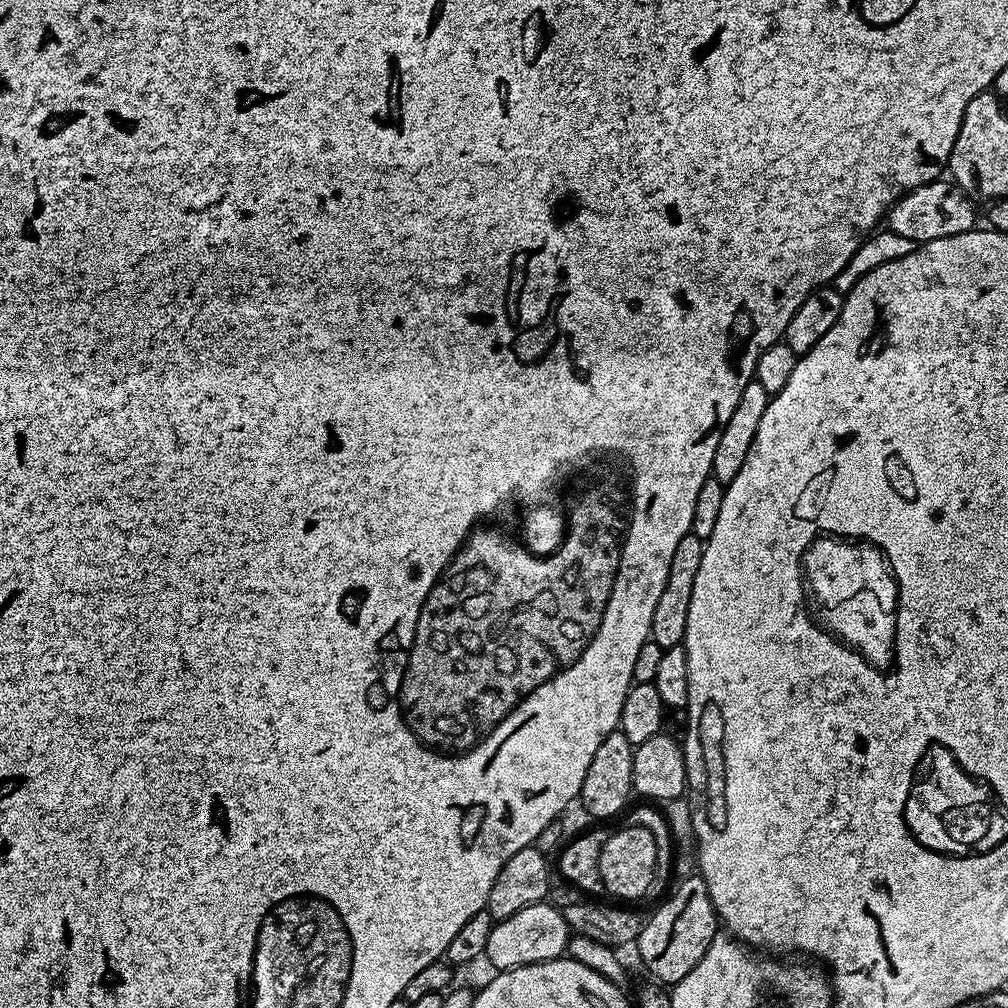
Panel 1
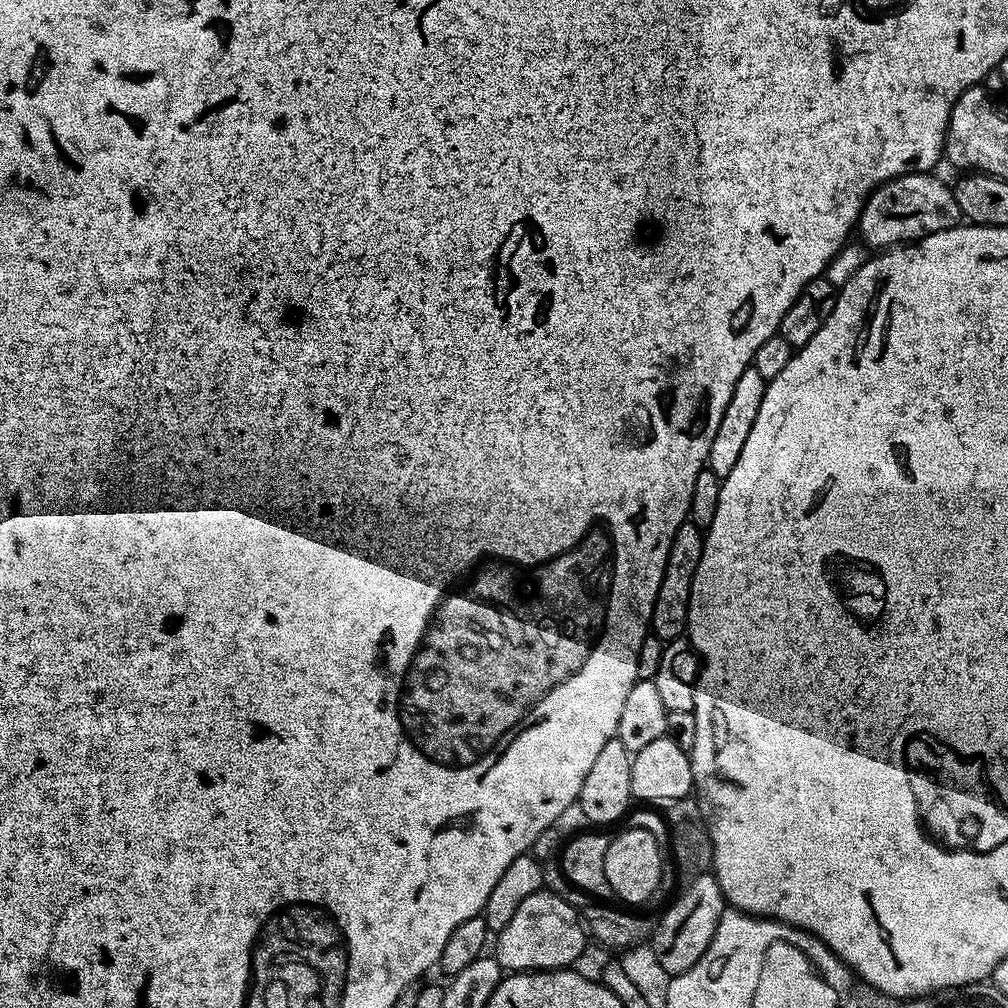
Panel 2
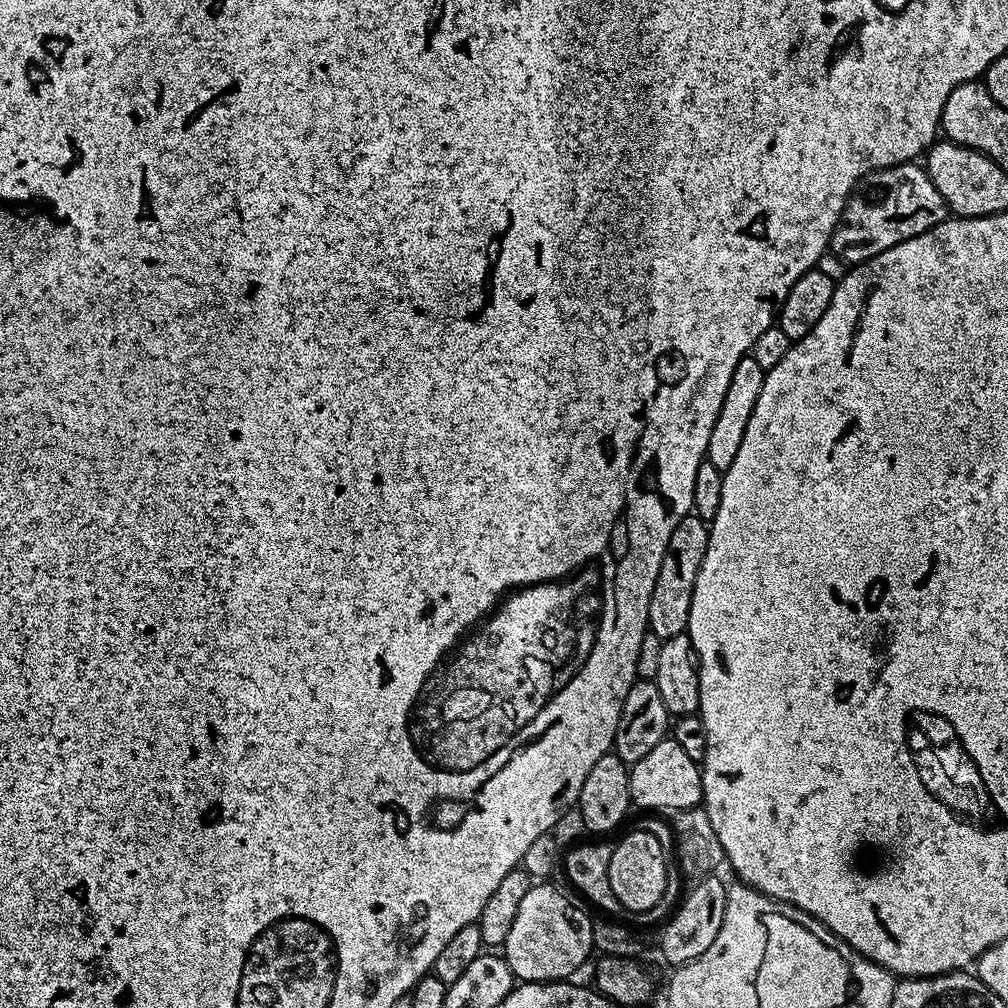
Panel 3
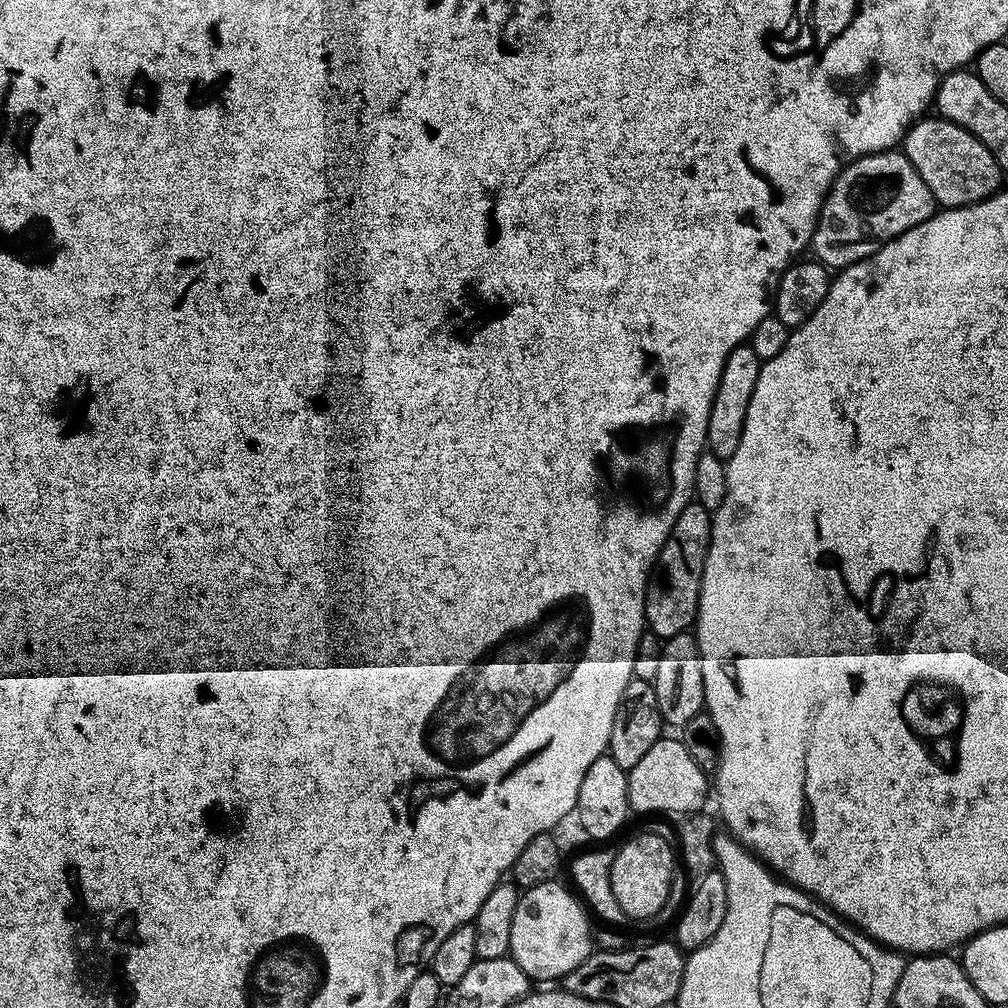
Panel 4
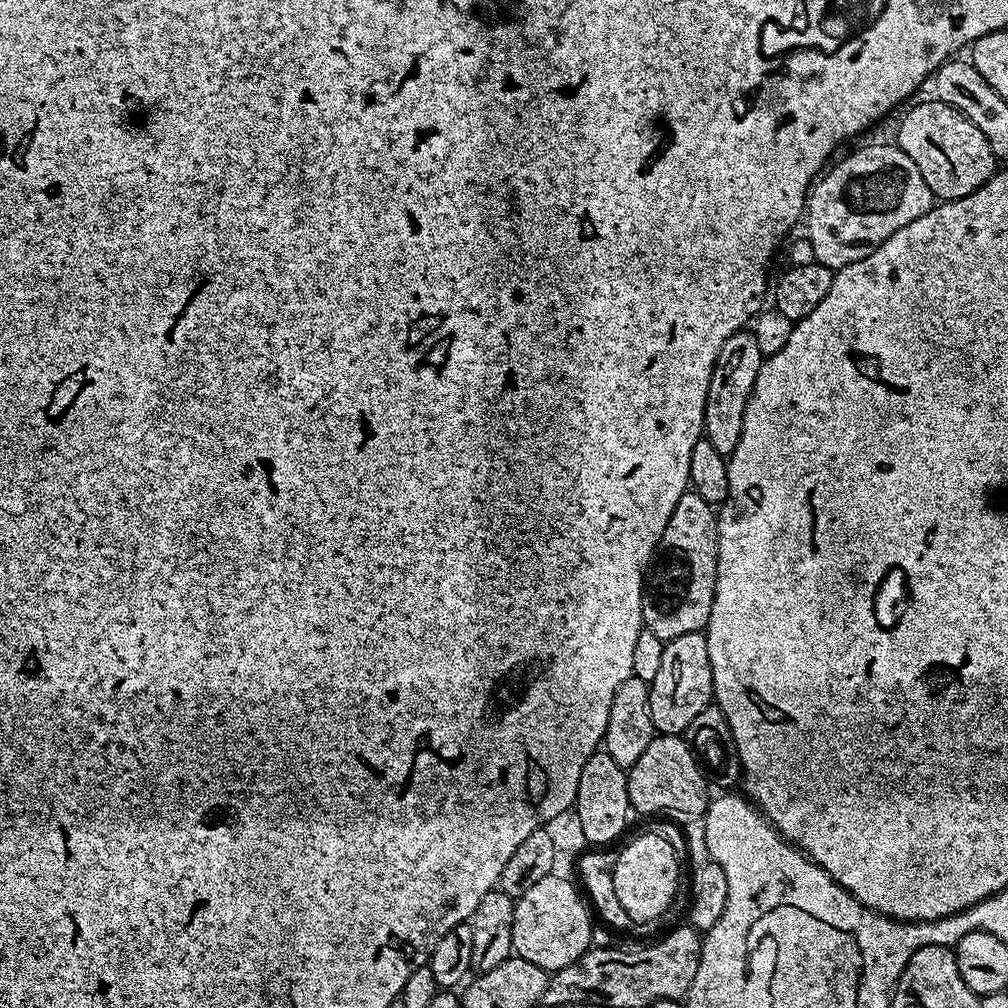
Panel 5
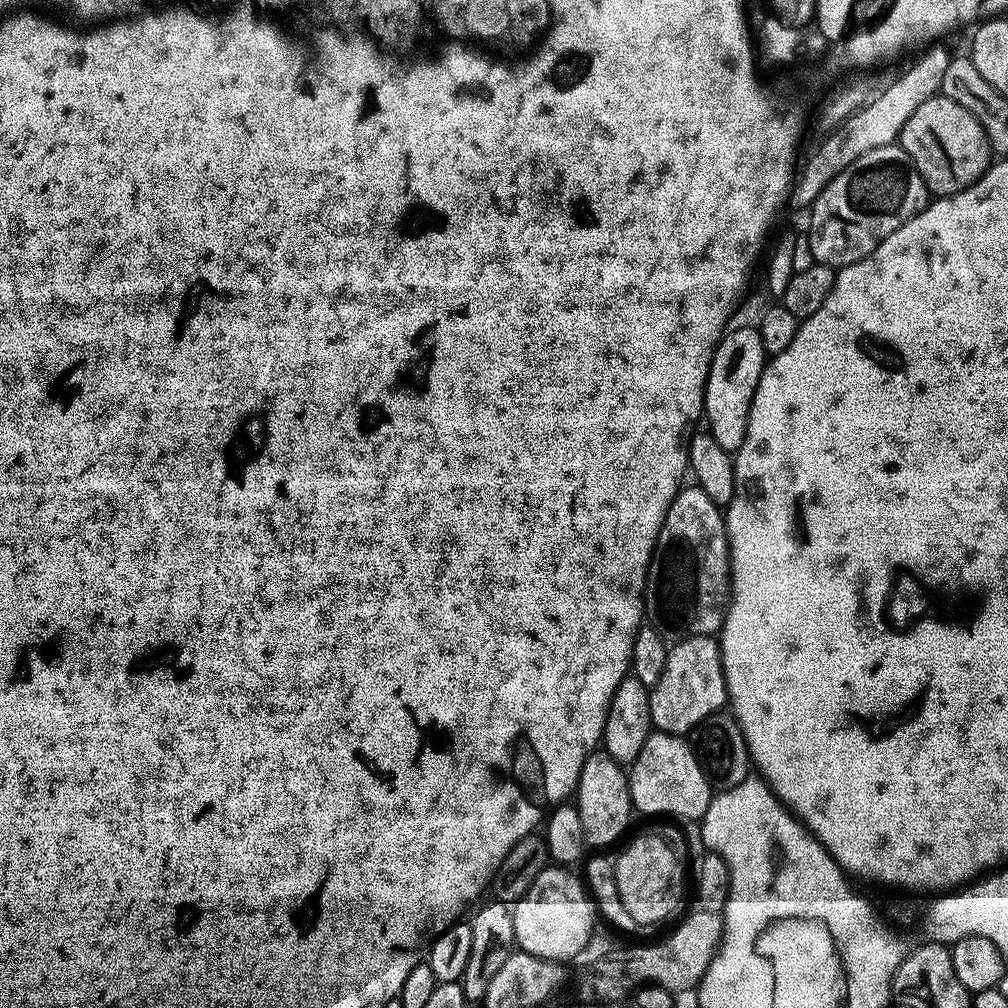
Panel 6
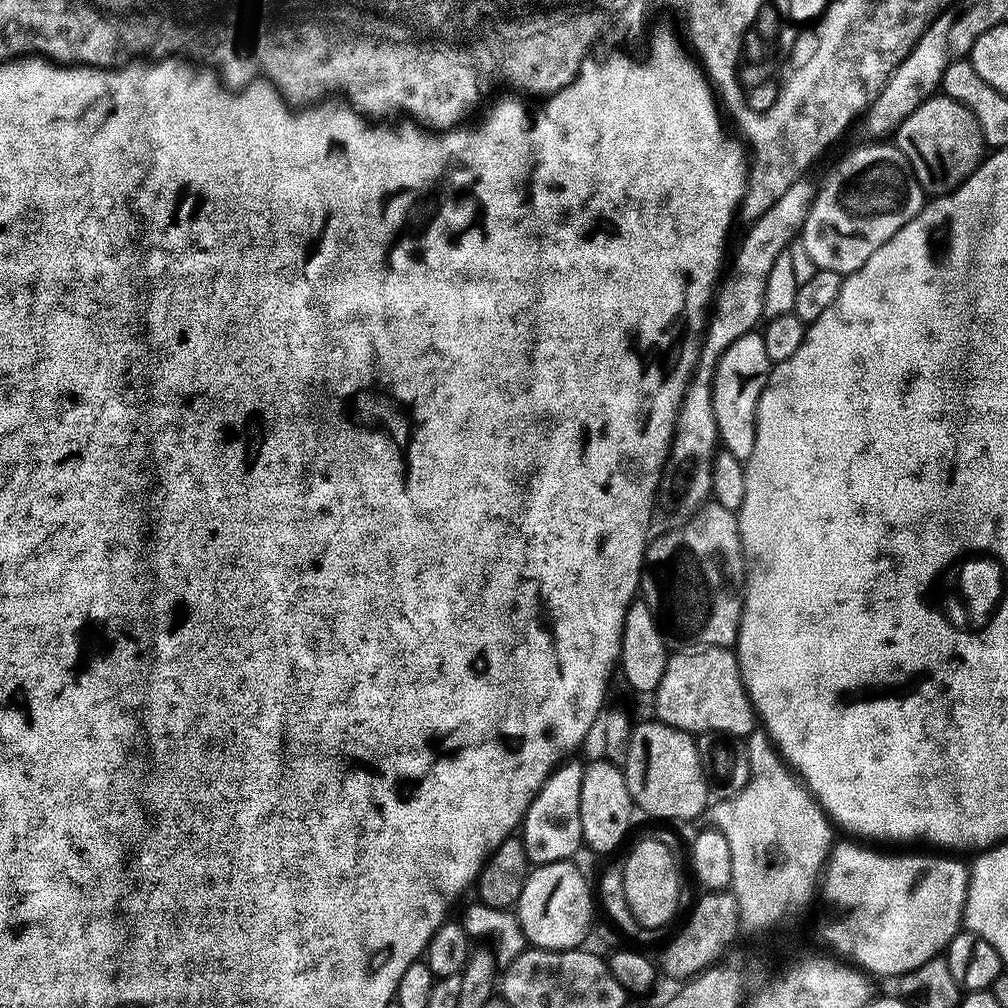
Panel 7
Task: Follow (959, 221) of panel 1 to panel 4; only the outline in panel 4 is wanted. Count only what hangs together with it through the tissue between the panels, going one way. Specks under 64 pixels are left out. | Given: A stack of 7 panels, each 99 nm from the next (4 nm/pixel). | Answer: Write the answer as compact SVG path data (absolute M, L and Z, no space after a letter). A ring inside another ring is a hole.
M889 150L875 152L869 156L860 156L851 164L846 164L840 169L836 181L833 182L832 187L828 189L827 196L824 197L820 219L817 220L816 229L812 235L811 255L829 270L849 268L854 262L874 256L881 242L893 240L906 230L926 222L926 218L930 218L937 208L936 199L930 194L926 182L922 182L918 170L914 170L914 166L908 161L903 151Z

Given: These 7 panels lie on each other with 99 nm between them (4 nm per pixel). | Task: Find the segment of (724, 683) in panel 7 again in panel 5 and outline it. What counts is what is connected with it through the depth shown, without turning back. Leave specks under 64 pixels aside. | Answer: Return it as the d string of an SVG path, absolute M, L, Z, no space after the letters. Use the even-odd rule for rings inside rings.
M704 632L682 634L682 638L667 641L662 650L662 663L658 674L648 685L650 694L650 718L657 733L666 736L679 736L694 722L697 714L702 714L713 703L712 667L708 637Z

